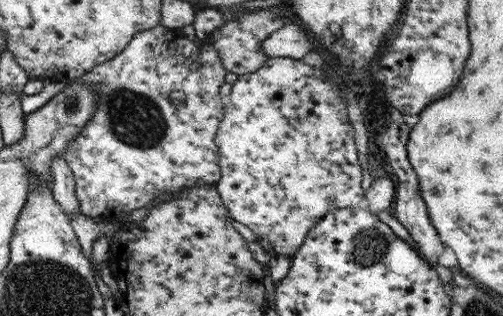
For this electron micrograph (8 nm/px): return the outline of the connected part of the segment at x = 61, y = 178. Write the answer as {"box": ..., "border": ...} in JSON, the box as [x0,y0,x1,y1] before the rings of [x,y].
{"box":[51,155,81,218],"border":[[[64,155],[54,157],[51,172],[54,174],[53,194],[55,200],[62,205],[67,217],[73,218],[75,214],[81,214],[81,205],[75,195],[75,181],[73,172],[67,164]]]}

